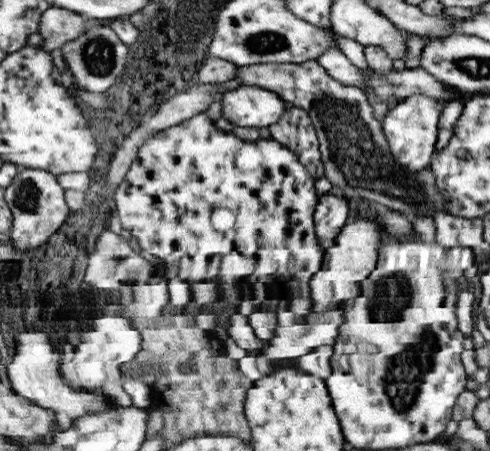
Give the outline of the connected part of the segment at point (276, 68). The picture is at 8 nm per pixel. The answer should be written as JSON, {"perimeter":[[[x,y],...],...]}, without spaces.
{"perimeter":[[[317,61],[237,66],[235,78],[241,81],[240,85],[259,86],[277,92],[286,101],[309,111],[317,131],[324,177],[341,190],[343,198],[377,203],[385,209],[399,212],[410,221],[415,217],[433,218],[433,212],[445,213],[444,201],[427,168],[407,173],[392,162],[381,123],[373,116],[373,109],[359,87],[343,86],[328,75]]]}

